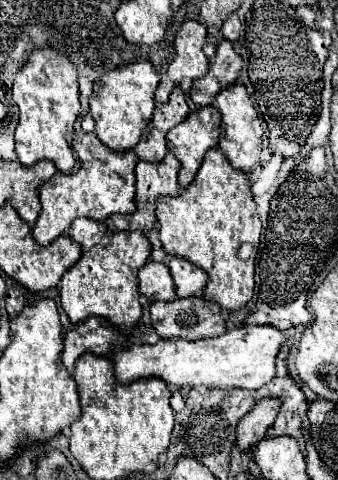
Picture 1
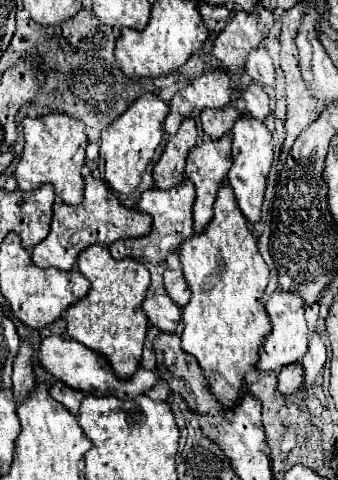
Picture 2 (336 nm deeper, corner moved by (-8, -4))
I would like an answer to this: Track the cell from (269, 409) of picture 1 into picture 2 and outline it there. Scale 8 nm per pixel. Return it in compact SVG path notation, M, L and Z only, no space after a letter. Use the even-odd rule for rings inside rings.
M290 364L282 368L278 374L278 392L284 396L292 396L302 386L302 380L304 380L302 364Z

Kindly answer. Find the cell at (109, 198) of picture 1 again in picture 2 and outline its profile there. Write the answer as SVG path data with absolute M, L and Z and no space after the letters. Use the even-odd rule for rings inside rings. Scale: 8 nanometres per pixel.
M92 174L86 176L86 192L84 200L78 206L68 206L64 202L54 204L54 218L50 234L32 250L32 260L40 268L60 268L70 270L76 262L76 256L80 250L84 250L90 244L104 244L110 246L112 242L120 238L136 238L148 234L152 228L152 218L144 212L130 210L120 204L116 194L104 184L102 178L94 178Z

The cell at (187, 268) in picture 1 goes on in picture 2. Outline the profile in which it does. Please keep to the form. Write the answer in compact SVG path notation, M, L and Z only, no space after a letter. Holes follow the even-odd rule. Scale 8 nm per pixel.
M166 270L164 272L164 288L168 292L168 296L180 306L184 308L190 300L190 288L182 276L182 270Z

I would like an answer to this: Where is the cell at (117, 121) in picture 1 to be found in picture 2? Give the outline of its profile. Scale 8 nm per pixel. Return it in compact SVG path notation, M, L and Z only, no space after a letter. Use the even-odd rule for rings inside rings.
M142 96L136 98L132 108L116 120L116 124L104 128L102 140L100 140L100 158L98 168L102 172L102 178L108 182L108 186L118 194L132 194L136 186L142 180L142 174L146 166L154 160L154 154L160 150L160 144L164 140L164 118L168 114L168 104L160 96Z

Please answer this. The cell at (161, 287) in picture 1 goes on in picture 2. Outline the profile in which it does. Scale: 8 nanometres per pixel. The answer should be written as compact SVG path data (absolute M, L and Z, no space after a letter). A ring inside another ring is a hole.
M166 294L148 296L142 302L142 310L146 312L148 320L162 332L176 332L182 310L172 302L170 296Z

